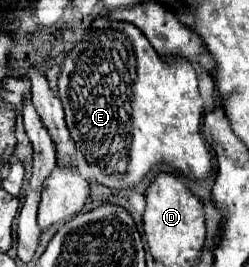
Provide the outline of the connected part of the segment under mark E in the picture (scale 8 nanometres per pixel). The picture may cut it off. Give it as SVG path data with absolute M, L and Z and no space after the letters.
M115 22L111 28L107 30L89 30L83 40L73 48L73 52L67 54L67 58L61 64L61 74L59 74L59 98L63 102L65 108L65 122L67 128L71 132L71 138L77 142L79 152L85 156L85 160L89 162L93 176L99 184L109 186L109 188L117 188L117 190L127 190L133 188L137 184L141 184L145 180L147 174L157 172L161 164L167 164L171 168L171 172L181 172L185 176L195 176L197 180L207 178L213 172L213 162L211 162L211 154L209 148L205 144L205 140L201 138L201 112L203 112L203 100L199 96L199 88L197 88L197 72L195 68L183 60L183 58L171 58L171 60L161 60L159 54L153 50L153 46L149 44L149 40L145 38L145 34L141 34L139 28L133 28L127 22Z

